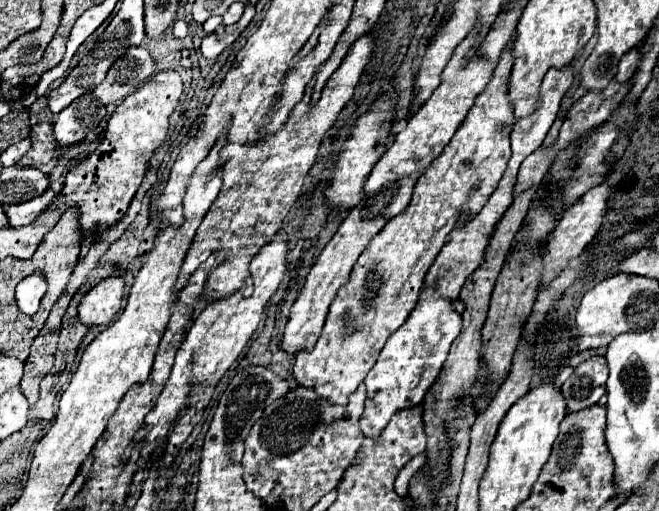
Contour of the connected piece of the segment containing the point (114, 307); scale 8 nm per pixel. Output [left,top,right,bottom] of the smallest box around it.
[79,276,125,326]

